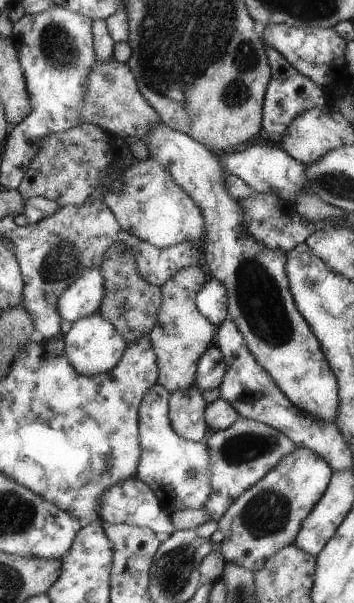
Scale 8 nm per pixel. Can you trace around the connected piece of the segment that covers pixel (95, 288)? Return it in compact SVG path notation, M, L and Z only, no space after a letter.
M99 266L85 268L58 298L57 310L62 319L77 319L99 311L104 295L105 281Z

